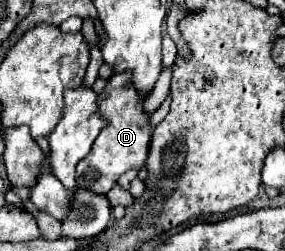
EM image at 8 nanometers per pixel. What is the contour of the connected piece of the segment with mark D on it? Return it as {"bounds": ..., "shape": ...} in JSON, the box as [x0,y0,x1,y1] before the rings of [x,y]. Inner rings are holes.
{"bounds":[77,72,151,194],"shape":[[[129,72],[113,74],[107,80],[105,90],[97,98],[97,110],[101,118],[107,120],[107,126],[101,130],[91,152],[77,164],[77,184],[91,188],[93,192],[107,194],[115,186],[121,174],[125,174],[131,168],[145,166],[149,154],[151,126],[149,126],[149,116],[143,112],[141,94],[131,86]]]}

